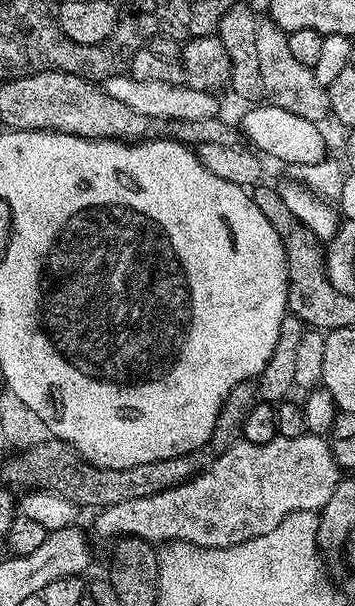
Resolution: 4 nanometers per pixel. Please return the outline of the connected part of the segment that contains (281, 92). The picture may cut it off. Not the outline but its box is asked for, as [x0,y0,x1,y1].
[255,19,330,123]

